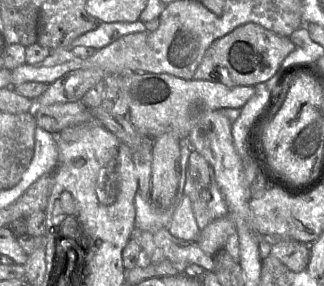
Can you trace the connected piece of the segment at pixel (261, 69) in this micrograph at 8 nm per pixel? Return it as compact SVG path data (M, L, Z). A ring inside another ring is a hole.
M250 22L216 39L207 49L193 79L219 82L227 86L255 86L273 77L284 59L296 48L287 36Z

